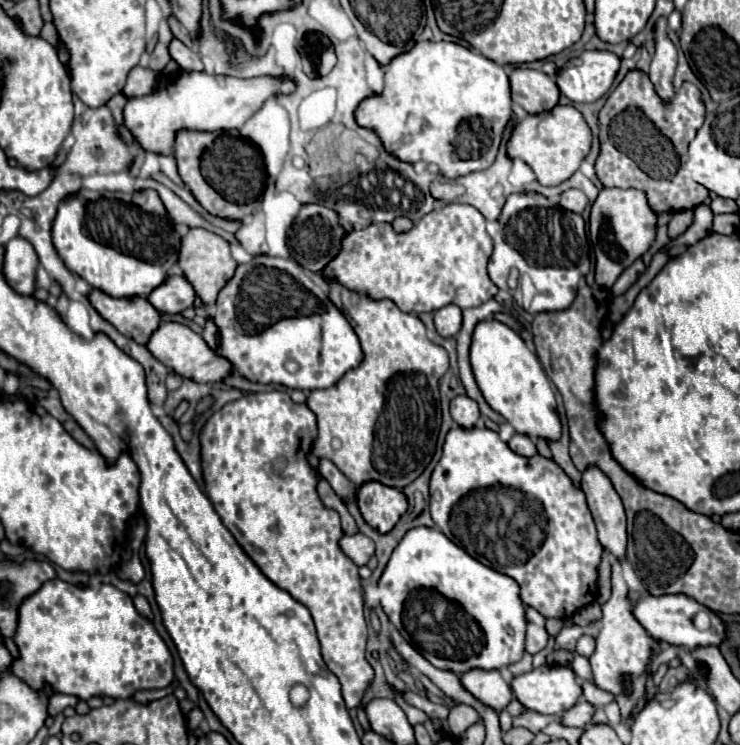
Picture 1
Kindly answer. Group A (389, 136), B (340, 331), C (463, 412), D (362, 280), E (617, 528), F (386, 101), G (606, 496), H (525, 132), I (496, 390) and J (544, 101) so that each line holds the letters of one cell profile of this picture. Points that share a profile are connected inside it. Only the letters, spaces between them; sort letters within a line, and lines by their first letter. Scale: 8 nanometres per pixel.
A F
B
C
D
E G
H
I
J

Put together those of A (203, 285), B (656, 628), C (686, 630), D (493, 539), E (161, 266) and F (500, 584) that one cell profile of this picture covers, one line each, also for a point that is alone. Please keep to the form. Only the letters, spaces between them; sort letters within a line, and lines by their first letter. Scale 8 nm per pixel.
A
B C
D
E
F

